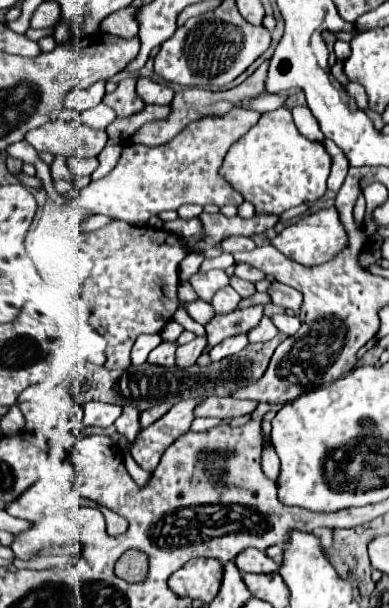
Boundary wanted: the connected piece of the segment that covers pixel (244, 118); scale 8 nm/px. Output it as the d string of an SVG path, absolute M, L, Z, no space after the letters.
M232 110L222 118L202 118L192 122L176 134L170 142L160 146L144 146L144 144L124 144L124 150L114 166L102 180L90 182L80 194L72 200L70 210L76 222L86 220L92 214L106 214L118 220L136 224L148 222L150 216L162 210L178 210L182 204L216 204L240 206L244 198L220 178L218 168L226 150L242 136L254 122L258 122L260 114L254 110Z

